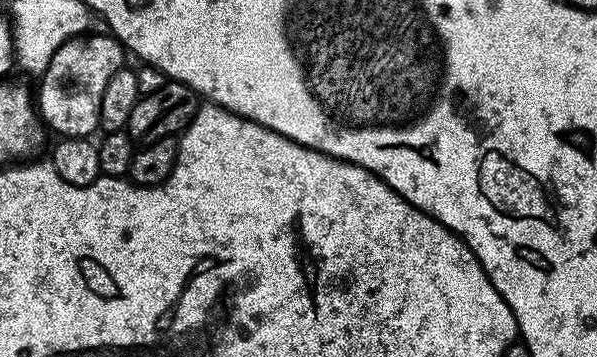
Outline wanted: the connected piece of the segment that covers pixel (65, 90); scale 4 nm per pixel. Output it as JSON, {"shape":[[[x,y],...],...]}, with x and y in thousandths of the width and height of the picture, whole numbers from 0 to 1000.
{"shape":[[[184,92],[136,95],[102,123],[64,221],[62,317],[77,361],[80,353],[94,364],[99,387],[152,387],[157,364],[168,361],[166,317],[176,235],[183,235],[189,202],[208,193],[206,151],[209,132]]]}

